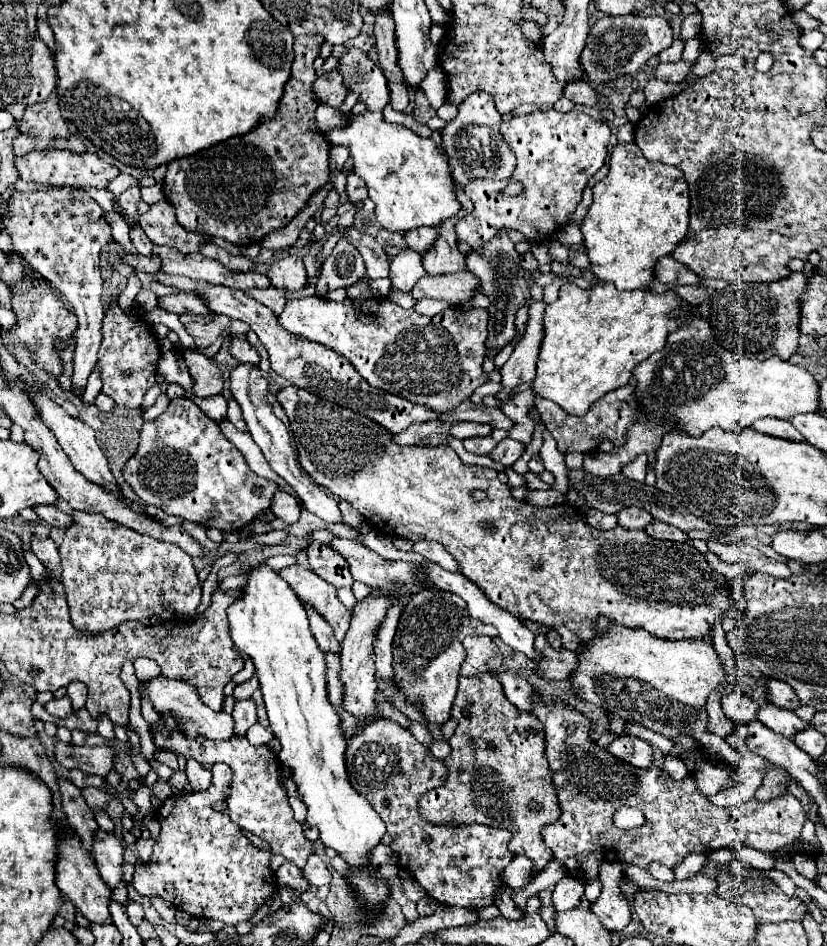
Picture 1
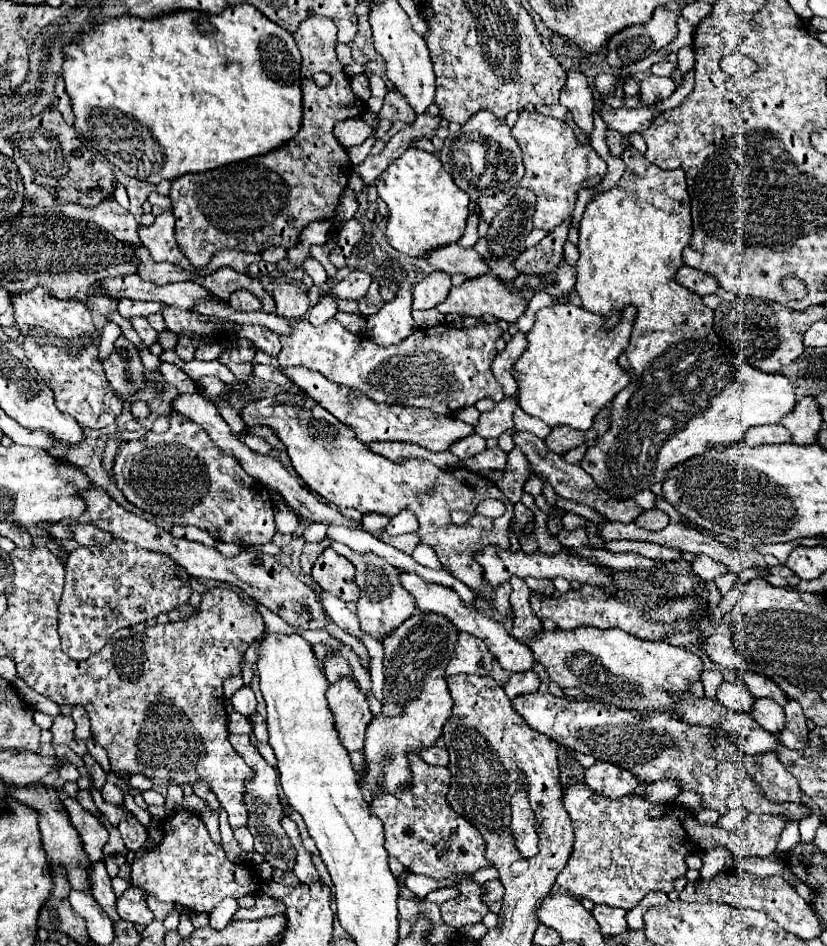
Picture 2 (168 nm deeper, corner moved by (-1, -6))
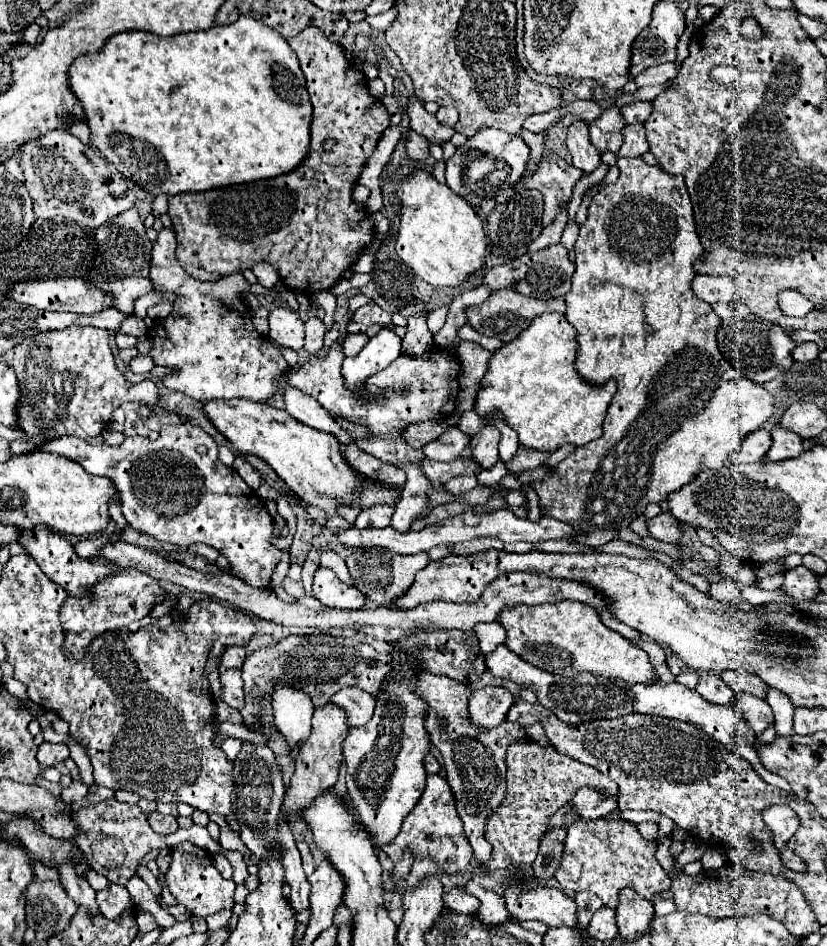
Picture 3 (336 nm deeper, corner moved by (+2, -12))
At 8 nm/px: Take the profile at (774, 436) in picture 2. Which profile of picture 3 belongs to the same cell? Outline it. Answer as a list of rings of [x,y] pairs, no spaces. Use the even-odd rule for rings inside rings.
[[[757,429],[751,435],[747,435],[741,443],[741,447],[731,455],[731,461],[735,465],[743,465],[743,463],[755,463],[759,459],[765,457],[765,451],[769,451],[773,439],[771,433],[767,429]]]

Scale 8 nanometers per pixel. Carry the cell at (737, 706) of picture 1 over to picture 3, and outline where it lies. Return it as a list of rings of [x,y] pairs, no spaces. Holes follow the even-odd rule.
[[[701,675],[697,691],[703,699],[715,705],[733,705],[737,693],[719,675]]]

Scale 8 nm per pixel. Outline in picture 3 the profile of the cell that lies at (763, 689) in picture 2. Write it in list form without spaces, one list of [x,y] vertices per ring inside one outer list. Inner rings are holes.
[[[725,671],[725,673],[721,673],[721,679],[735,693],[749,693],[749,695],[755,695],[761,699],[767,697],[767,683],[763,683],[757,675],[751,675],[747,671]]]

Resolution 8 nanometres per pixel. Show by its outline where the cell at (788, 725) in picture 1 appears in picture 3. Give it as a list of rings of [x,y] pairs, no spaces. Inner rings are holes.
[[[737,695],[735,709],[741,711],[741,717],[757,735],[773,725],[773,709],[765,699],[757,699],[753,695]]]

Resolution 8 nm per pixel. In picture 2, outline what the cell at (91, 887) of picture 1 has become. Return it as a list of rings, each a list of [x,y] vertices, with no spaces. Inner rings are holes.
[[[10,787],[12,789],[12,797],[18,799],[18,803],[28,805],[30,809],[38,811],[38,825],[40,825],[40,833],[42,833],[42,845],[44,851],[48,853],[48,857],[52,859],[52,863],[60,863],[66,867],[68,871],[68,881],[72,885],[72,889],[90,889],[90,881],[88,881],[88,857],[84,853],[84,849],[80,847],[80,835],[76,833],[76,829],[70,825],[68,813],[64,809],[64,805],[58,799],[58,793],[48,789],[48,787]]]

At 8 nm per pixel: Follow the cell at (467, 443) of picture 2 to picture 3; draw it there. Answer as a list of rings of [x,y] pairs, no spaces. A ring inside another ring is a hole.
[[[451,427],[449,431],[445,431],[445,435],[441,435],[441,439],[435,439],[433,443],[425,445],[423,453],[431,461],[449,463],[459,459],[465,447],[469,447],[469,443],[471,443],[471,437],[467,433],[463,433],[459,427]]]

